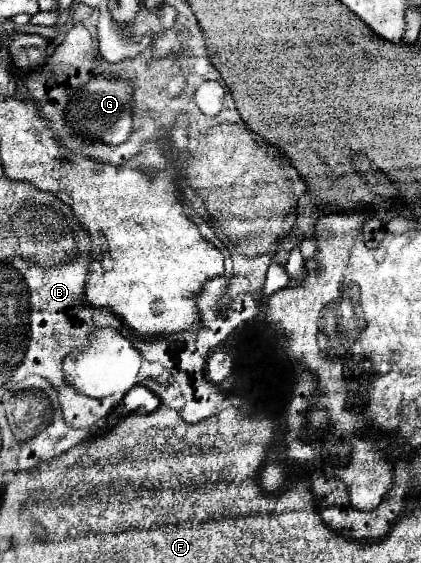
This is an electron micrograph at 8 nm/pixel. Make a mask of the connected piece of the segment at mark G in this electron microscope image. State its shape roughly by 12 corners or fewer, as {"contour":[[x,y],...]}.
{"contour":[[94,76],[72,100],[76,132],[122,144],[132,86]]}

